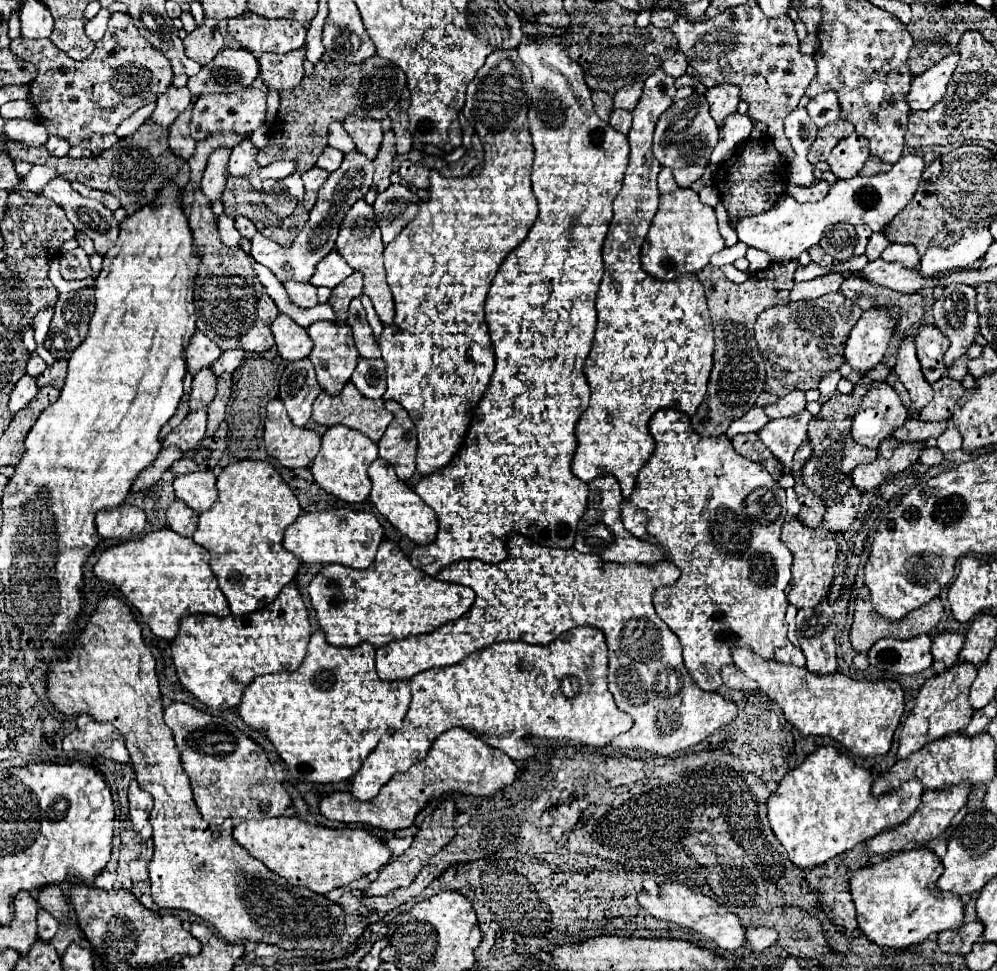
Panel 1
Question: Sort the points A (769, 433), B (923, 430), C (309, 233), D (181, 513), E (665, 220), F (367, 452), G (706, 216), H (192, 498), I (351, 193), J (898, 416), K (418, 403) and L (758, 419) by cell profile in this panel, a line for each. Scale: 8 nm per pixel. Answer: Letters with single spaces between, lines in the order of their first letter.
A
B
C I
D
E G
F
H
J
K
L

